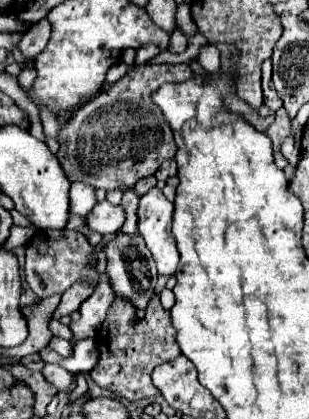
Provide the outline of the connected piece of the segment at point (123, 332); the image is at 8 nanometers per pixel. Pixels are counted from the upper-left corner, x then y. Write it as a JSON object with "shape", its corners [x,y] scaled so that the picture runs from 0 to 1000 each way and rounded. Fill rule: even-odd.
{"shape":[[[498,702],[485,730],[472,735],[472,754],[440,764],[440,735],[408,721],[408,711],[375,711],[337,759],[317,797],[311,821],[324,835],[324,859],[298,883],[298,907],[324,921],[356,931],[375,950],[408,959],[453,959],[518,945],[511,926],[492,916],[492,883],[544,859],[583,850],[576,821],[563,816],[563,783],[550,768],[544,740],[518,730],[518,706]],[[434,797],[466,802],[460,816],[434,816]]]}

